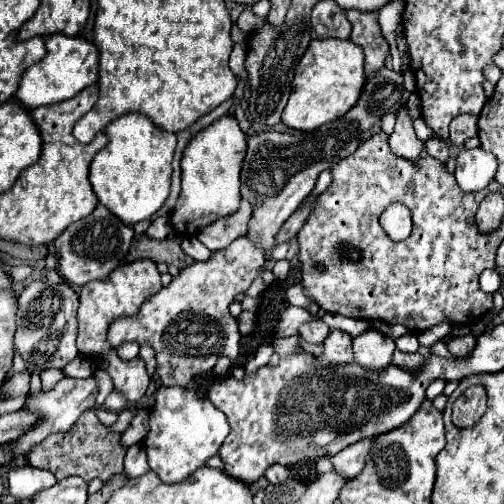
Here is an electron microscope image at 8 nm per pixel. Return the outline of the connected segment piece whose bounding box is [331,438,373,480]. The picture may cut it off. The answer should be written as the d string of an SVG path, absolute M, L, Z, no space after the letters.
M367 438L367 440L361 440L345 450L341 450L339 454L335 454L331 458L333 462L333 470L343 476L345 480L353 480L365 466L365 458L369 454L369 448L371 448L371 442L373 438Z

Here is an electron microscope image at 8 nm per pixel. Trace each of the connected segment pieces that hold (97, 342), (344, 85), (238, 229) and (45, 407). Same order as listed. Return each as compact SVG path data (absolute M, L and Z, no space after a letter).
M135 260L131 264L119 266L107 280L97 280L87 284L87 288L79 290L79 336L77 336L77 348L85 356L101 356L111 350L107 342L107 328L115 318L121 316L133 316L139 312L141 304L161 290L161 276L155 268L155 262L151 260Z
M339 38L313 40L299 62L299 68L295 68L291 96L283 110L281 122L289 128L311 132L347 114L359 100L365 84L363 62L365 62L363 48L359 48L351 40L339 40Z
M241 200L241 206L235 214L219 218L215 224L205 226L195 236L203 246L207 246L211 252L215 252L215 250L227 248L239 236L245 236L249 218L251 218L251 206L247 200Z
M91 374L89 378L83 378L83 380L79 380L79 378L63 378L51 392L39 392L35 396L29 396L25 408L27 410L37 410L41 414L41 420L35 424L33 430L29 430L25 436L21 436L19 440L9 444L15 450L15 458L25 458L29 454L29 450L33 446L41 444L49 434L53 434L53 432L67 432L87 408L95 406L97 392L99 392L97 378L95 378L95 374Z

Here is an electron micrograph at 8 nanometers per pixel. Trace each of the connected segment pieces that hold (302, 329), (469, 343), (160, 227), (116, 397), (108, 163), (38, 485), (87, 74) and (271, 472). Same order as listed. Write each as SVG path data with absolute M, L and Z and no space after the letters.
M313 318L311 322L305 322L299 326L299 336L311 344L323 344L327 334L329 334L329 326L319 318Z
M461 336L461 338L451 338L447 342L447 348L453 356L461 358L461 356L469 356L471 348L475 348L475 336Z
M161 216L161 218L157 218L157 220L151 222L151 226L147 228L145 234L153 236L155 240L163 240L163 238L167 238L169 232L171 232L171 222L169 222L167 216Z
M113 390L113 392L107 396L105 402L109 402L109 410L113 410L113 412L121 412L121 410L127 406L127 400L123 400L123 396L121 396L117 390Z
M125 114L115 118L103 130L109 138L107 146L97 152L89 166L89 182L99 202L119 220L133 226L151 218L169 196L171 162L177 146L177 136L155 126L143 114Z
M29 464L15 466L7 478L9 478L9 490L15 498L33 498L35 492L49 488L57 482L49 470L39 470Z
M53 34L53 36L45 38L45 50L47 50L45 58L27 68L27 72L21 76L21 84L15 92L15 98L19 100L19 104L25 110L69 100L71 96L79 94L83 88L97 82L99 52L97 52L95 44L91 44L89 40Z
M275 464L275 466L271 466L265 472L265 478L269 480L269 484L283 484L289 478L289 470L283 468L283 466L279 466L279 464Z

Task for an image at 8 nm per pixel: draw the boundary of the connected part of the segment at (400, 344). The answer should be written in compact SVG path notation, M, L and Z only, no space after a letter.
M405 334L405 336L397 338L395 344L397 344L397 350L401 350L401 352L417 352L419 350L419 342L417 342L415 334Z

